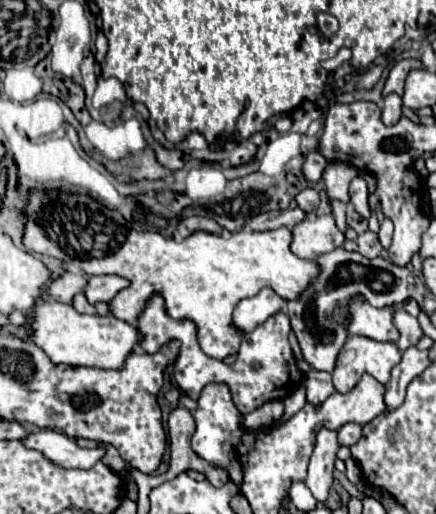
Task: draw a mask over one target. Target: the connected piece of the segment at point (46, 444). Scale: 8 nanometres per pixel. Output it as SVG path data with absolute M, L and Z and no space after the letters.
M49 428L29 434L23 444L27 448L43 452L45 458L61 468L93 468L95 462L99 462L105 454L105 448L81 448L73 438Z

